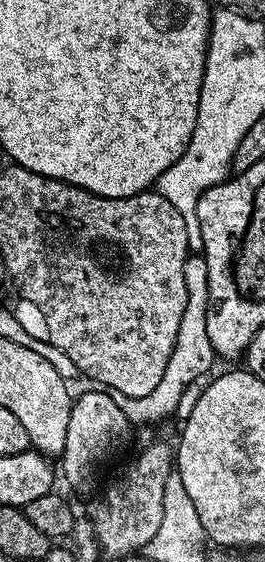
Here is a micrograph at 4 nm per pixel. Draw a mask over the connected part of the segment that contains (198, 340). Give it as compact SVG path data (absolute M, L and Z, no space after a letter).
M185 266L185 289L187 290L187 311L181 317L181 325L177 333L177 341L173 353L169 357L169 365L165 365L165 373L153 389L149 397L137 397L137 401L116 401L132 424L153 423L157 419L163 419L171 415L179 407L183 399L183 387L190 385L194 379L199 379L211 367L211 362L217 359L213 345L209 341L207 332L207 313L205 304L207 301L207 269L206 266Z

